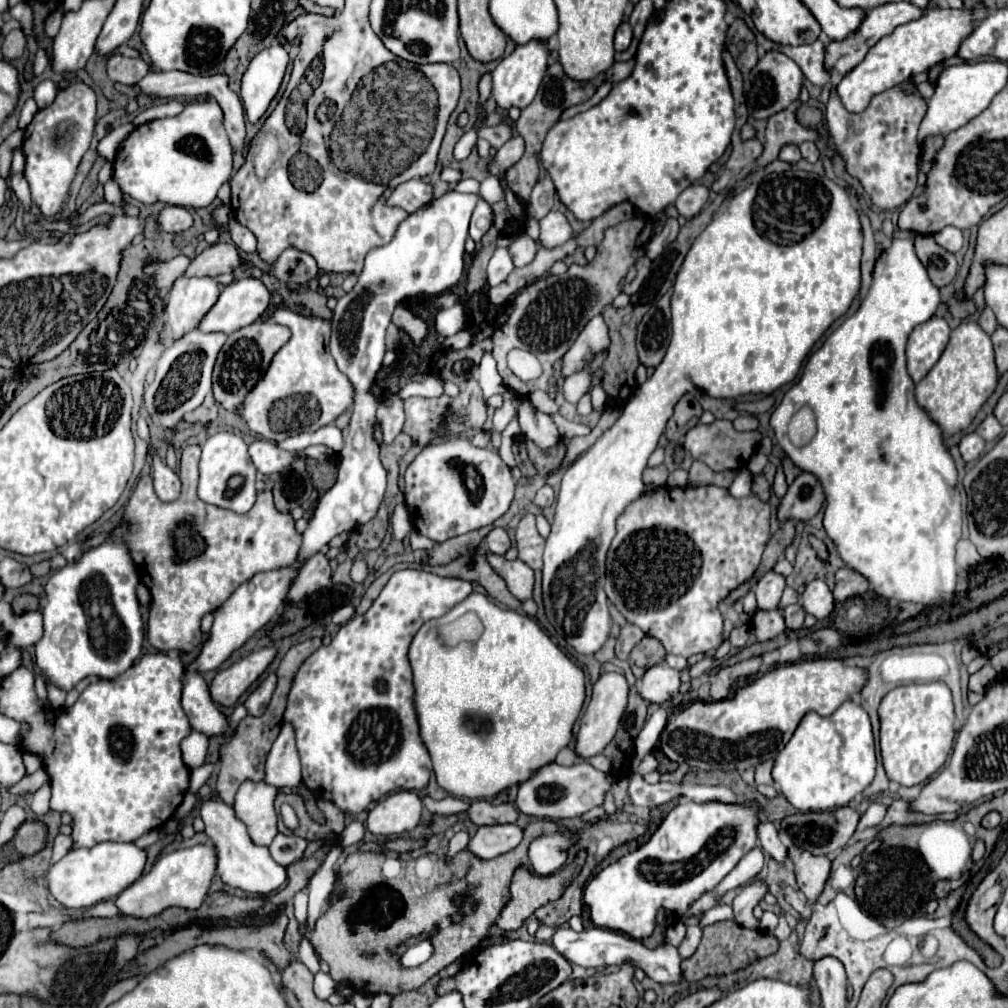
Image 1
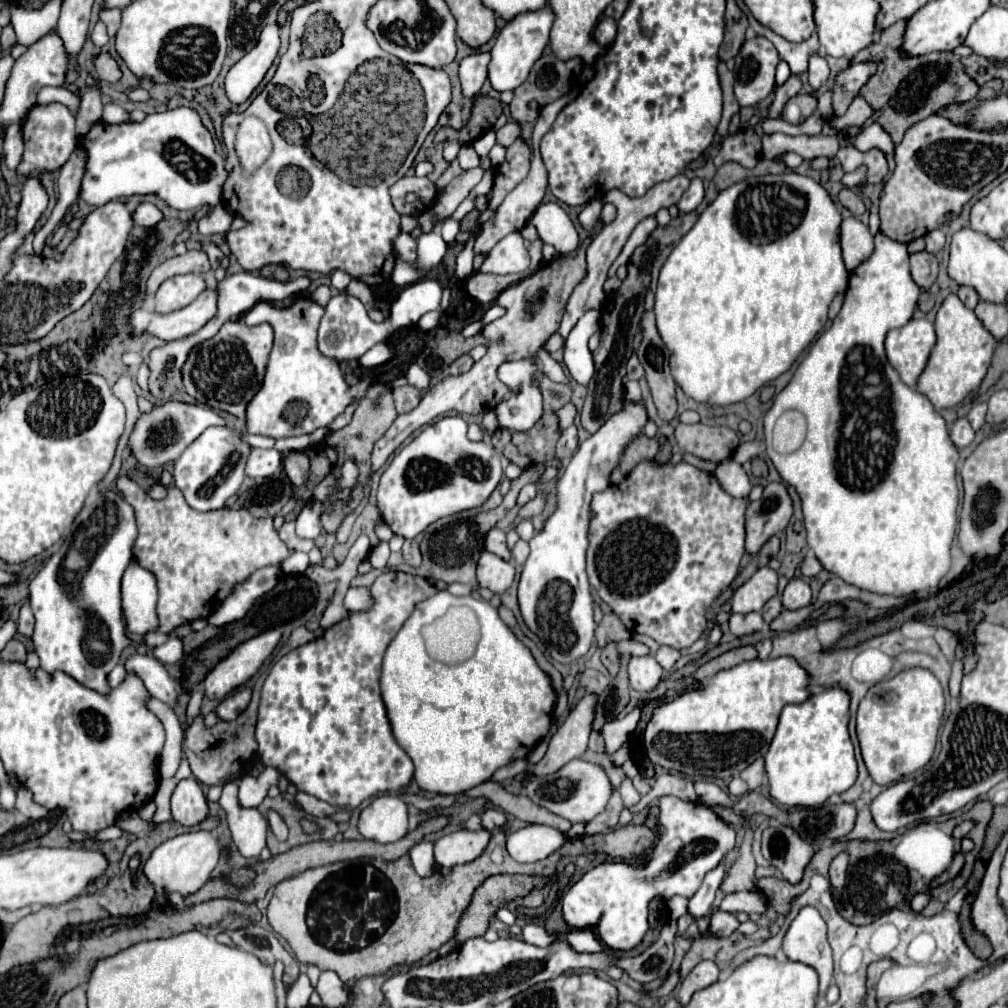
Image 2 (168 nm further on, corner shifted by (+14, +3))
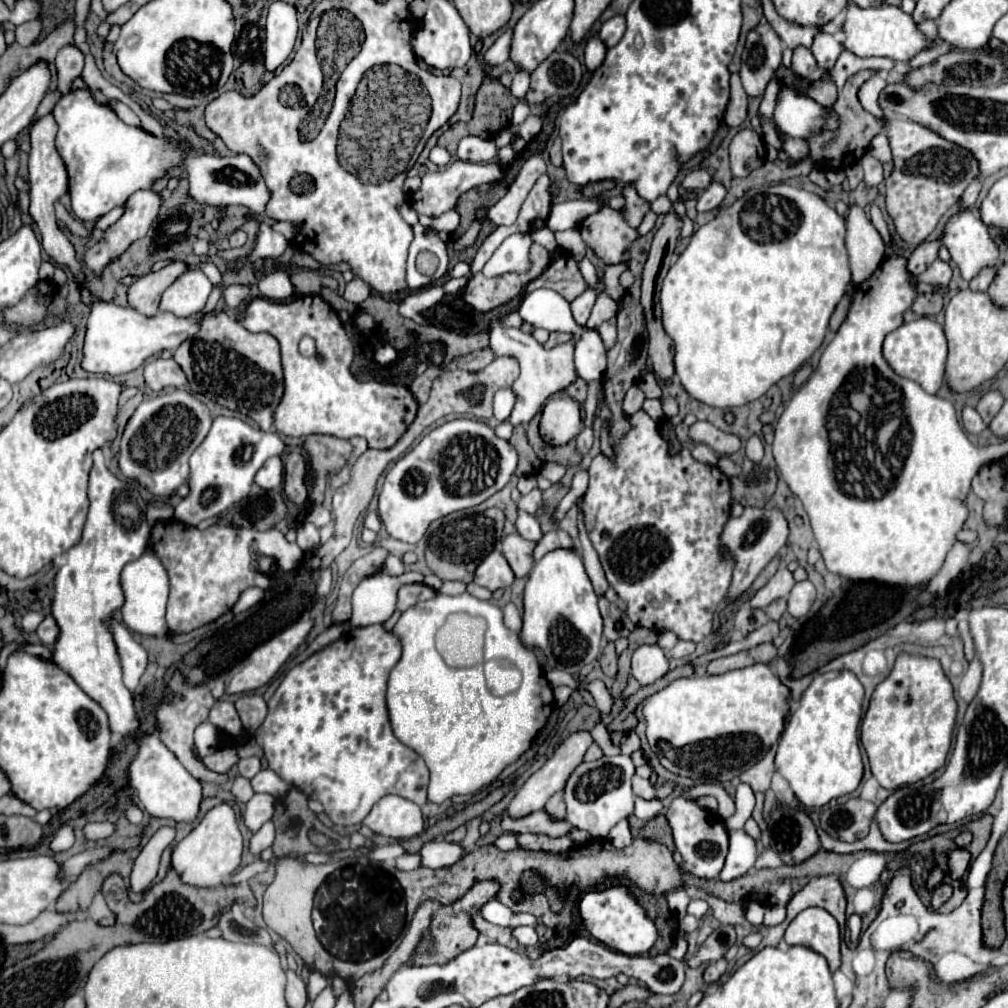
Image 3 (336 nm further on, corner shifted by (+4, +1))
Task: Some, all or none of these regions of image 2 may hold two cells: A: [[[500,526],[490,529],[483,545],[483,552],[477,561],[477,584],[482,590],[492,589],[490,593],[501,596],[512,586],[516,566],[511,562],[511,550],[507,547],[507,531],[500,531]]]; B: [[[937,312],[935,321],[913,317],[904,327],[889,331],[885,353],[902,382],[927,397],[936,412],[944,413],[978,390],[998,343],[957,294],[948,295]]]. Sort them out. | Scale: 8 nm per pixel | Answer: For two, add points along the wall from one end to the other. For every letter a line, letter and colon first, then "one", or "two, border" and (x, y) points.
A: two, border (483, 550), (489, 550), (498, 556), (510, 560)
B: two, border (934, 321), (936, 340), (925, 362), (925, 366), (913, 387)

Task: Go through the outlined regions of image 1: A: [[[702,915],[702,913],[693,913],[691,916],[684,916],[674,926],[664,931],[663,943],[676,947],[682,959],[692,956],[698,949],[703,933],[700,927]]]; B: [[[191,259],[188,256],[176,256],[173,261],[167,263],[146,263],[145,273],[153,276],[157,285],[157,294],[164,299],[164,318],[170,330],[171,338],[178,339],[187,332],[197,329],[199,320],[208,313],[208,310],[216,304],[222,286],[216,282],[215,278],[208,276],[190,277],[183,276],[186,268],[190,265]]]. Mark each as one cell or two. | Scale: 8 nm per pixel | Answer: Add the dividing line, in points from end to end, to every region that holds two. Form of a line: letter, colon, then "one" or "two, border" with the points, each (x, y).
A: two, border (680, 918), (685, 927), (685, 935), (677, 948)
B: two, border (182, 275), (179, 275), (171, 284), (165, 300)

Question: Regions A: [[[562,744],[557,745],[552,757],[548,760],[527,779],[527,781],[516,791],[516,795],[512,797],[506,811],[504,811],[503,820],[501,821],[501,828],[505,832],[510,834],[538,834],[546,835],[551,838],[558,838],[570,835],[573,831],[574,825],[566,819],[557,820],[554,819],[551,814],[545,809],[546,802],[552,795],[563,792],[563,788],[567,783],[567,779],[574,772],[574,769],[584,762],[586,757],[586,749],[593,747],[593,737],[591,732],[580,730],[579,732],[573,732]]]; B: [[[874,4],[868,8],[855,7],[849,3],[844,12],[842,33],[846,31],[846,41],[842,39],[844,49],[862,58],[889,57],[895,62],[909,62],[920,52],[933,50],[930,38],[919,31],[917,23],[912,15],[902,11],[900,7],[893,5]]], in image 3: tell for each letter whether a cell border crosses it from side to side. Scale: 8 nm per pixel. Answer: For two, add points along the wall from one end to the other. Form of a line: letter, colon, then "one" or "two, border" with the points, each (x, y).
A: two, border (544, 809), (539, 808), (520, 818), (511, 818), (504, 814)
B: one

